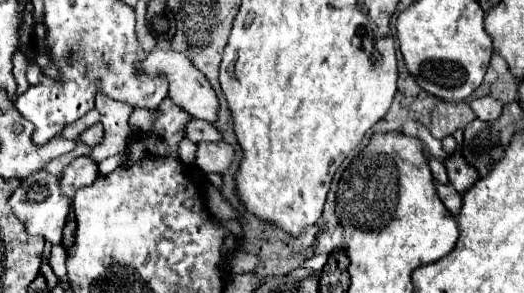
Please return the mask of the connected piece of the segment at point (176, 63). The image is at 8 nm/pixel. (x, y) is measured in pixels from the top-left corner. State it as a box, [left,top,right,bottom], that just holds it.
[143,47,219,123]

